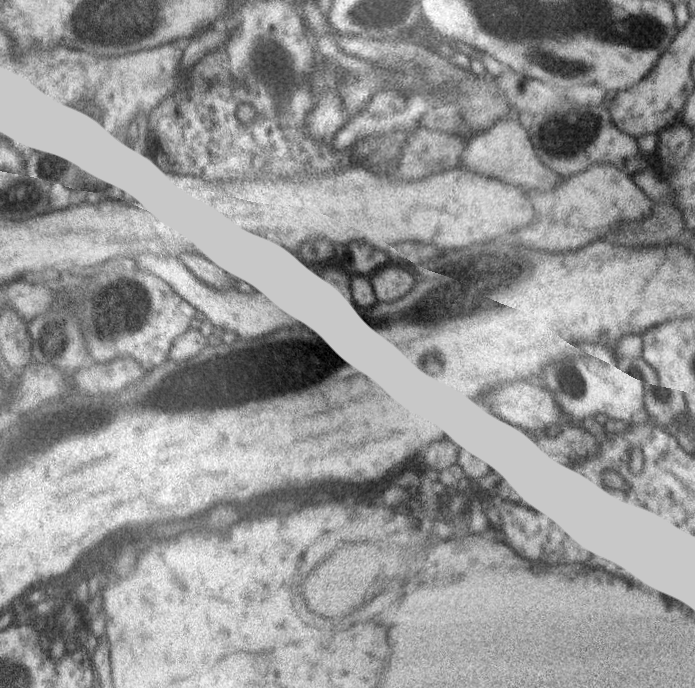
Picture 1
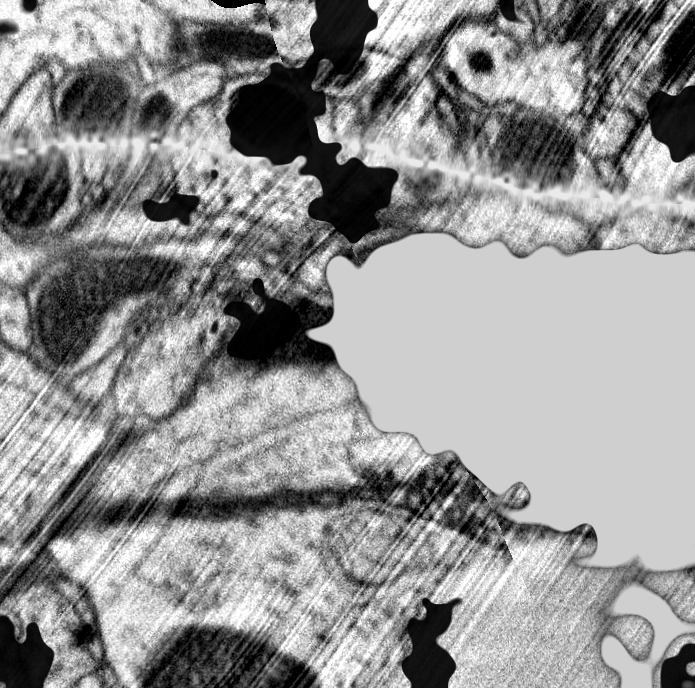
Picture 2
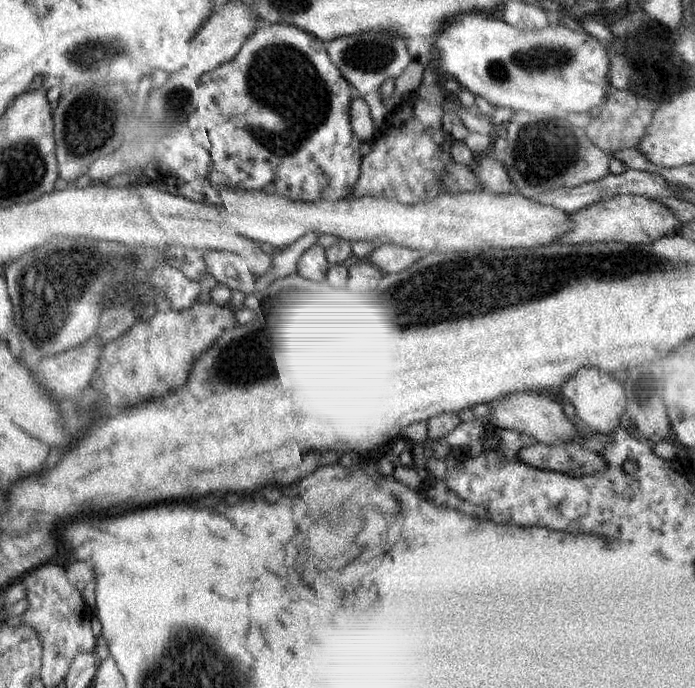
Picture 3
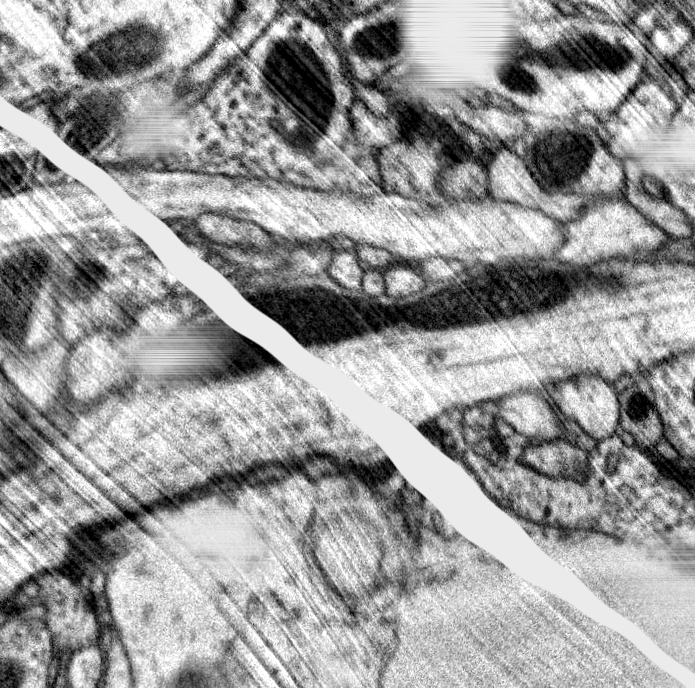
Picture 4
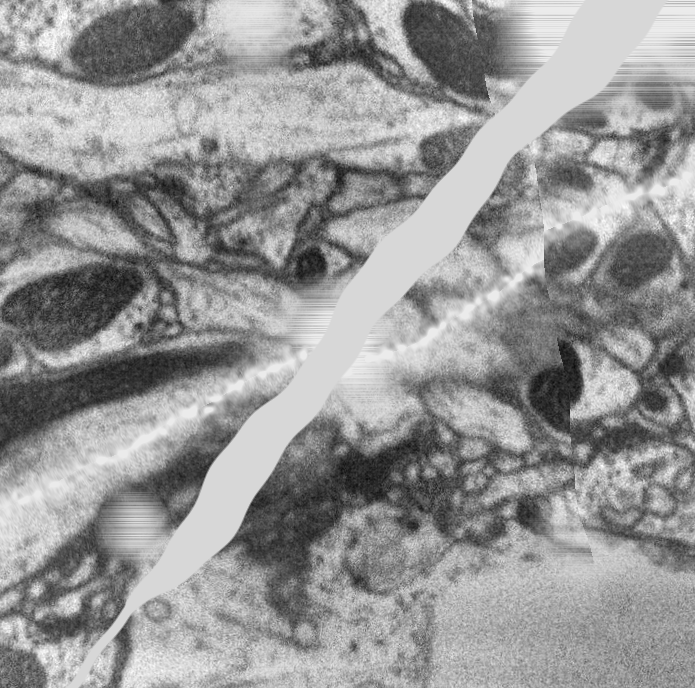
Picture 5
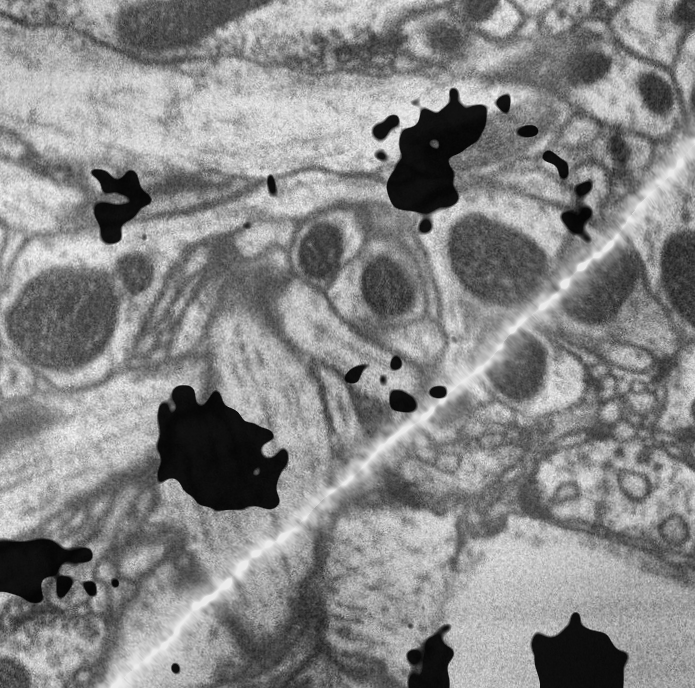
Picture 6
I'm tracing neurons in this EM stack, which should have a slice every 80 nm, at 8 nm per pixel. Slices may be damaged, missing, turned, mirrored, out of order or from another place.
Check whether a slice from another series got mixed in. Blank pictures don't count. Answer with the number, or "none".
none

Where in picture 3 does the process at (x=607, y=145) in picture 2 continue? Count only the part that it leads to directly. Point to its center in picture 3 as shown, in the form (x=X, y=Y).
(x=620, y=127)

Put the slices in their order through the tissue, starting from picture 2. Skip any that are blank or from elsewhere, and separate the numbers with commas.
2, 3, 4, 1, 5, 6

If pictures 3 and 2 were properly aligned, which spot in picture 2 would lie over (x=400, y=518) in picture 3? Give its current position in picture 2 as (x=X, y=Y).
(x=439, y=544)

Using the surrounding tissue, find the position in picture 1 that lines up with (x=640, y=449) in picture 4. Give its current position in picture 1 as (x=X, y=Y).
(x=665, y=434)

